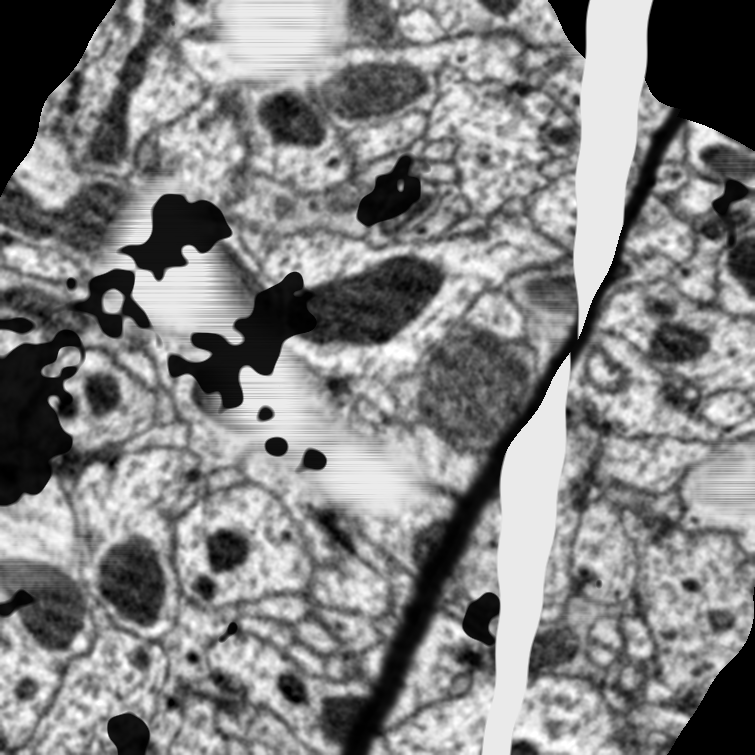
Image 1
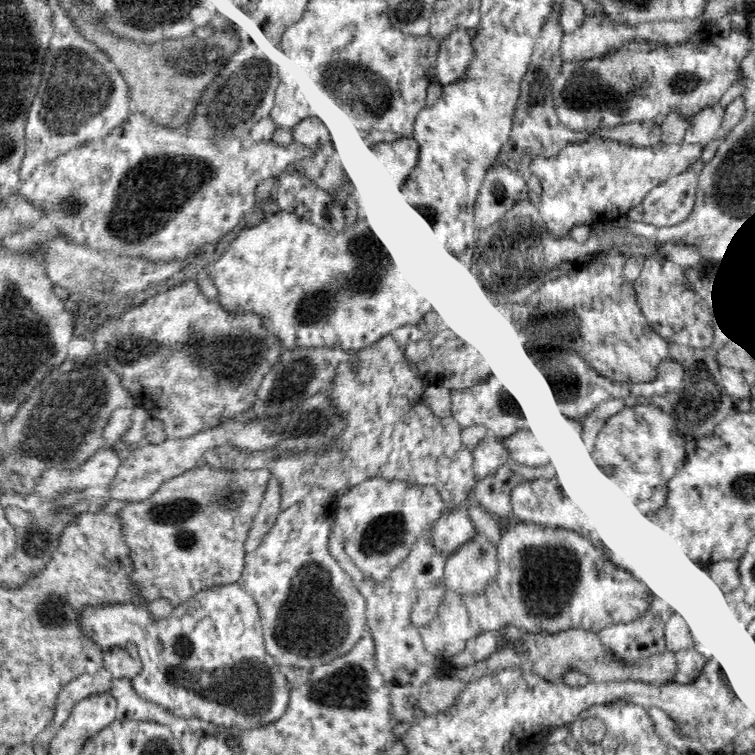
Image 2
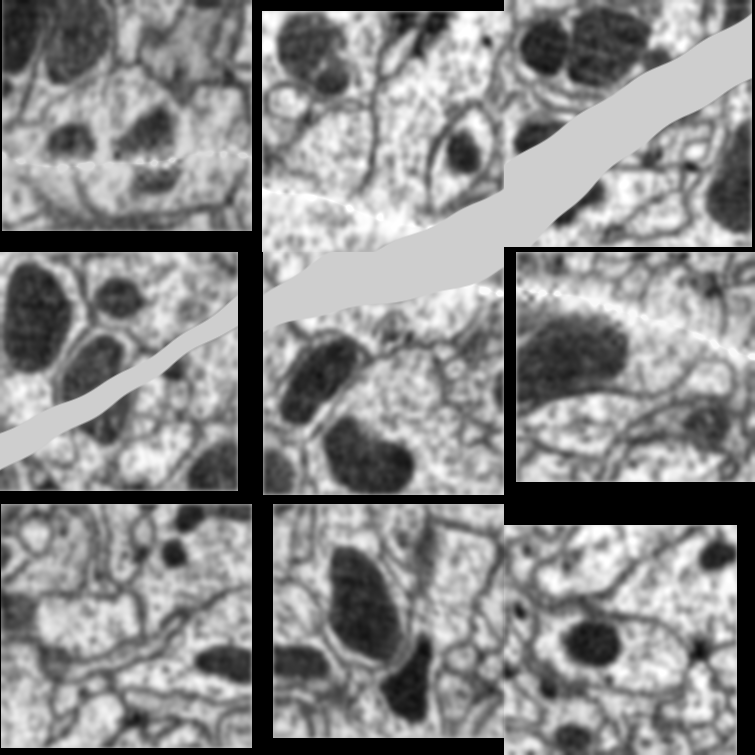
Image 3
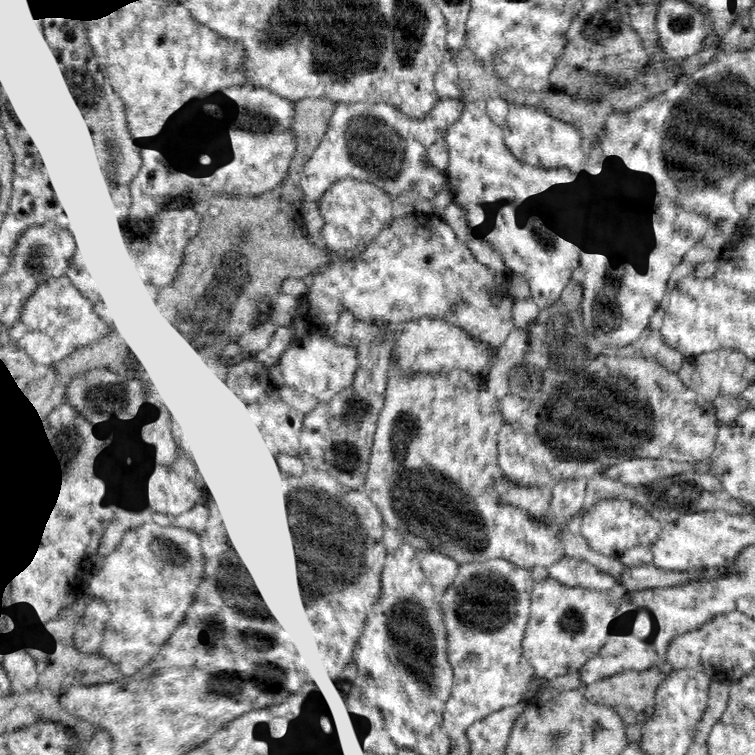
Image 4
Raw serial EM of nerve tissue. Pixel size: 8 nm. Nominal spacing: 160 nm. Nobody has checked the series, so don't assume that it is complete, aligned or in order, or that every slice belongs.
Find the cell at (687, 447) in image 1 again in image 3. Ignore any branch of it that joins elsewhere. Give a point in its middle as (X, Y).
(667, 214)

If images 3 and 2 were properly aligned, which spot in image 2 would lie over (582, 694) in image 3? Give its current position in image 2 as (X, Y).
(563, 627)

